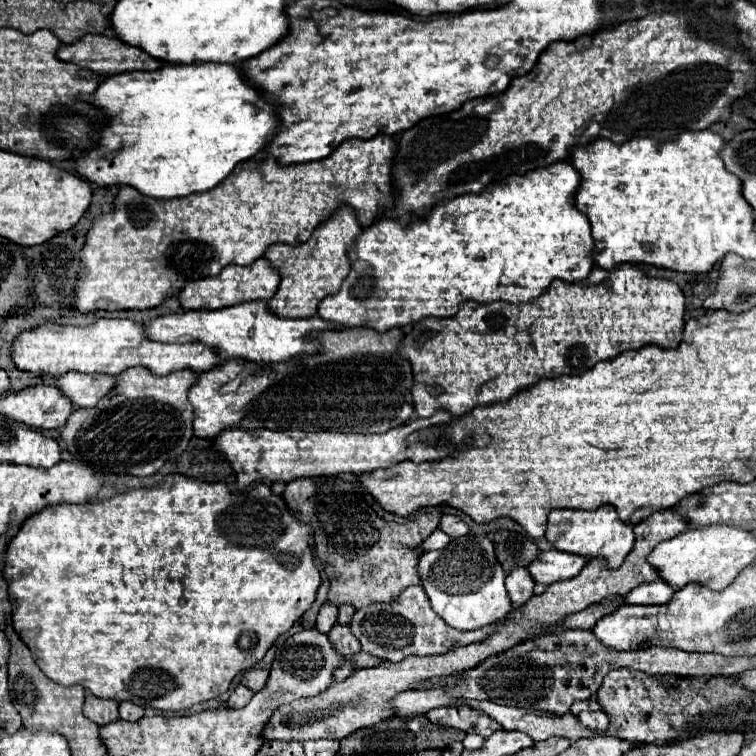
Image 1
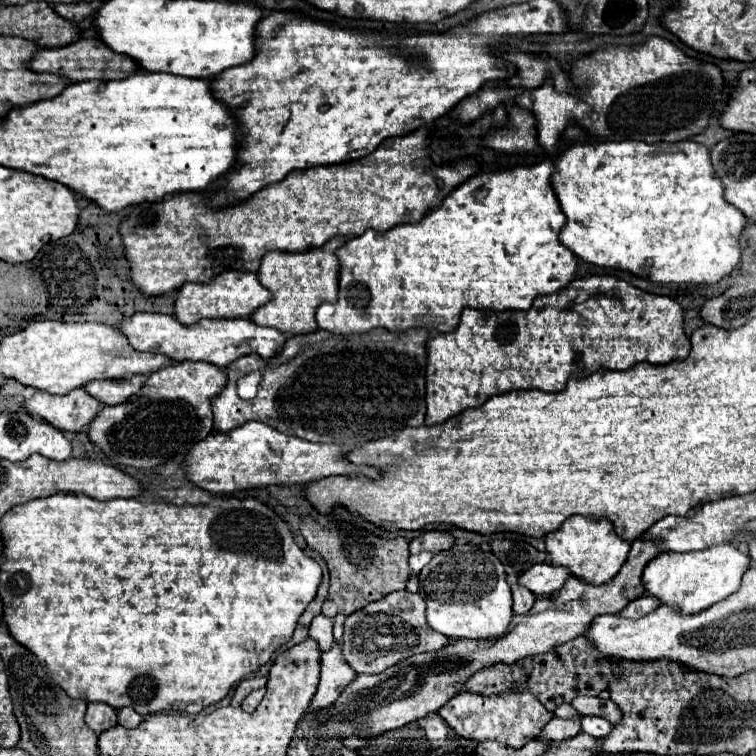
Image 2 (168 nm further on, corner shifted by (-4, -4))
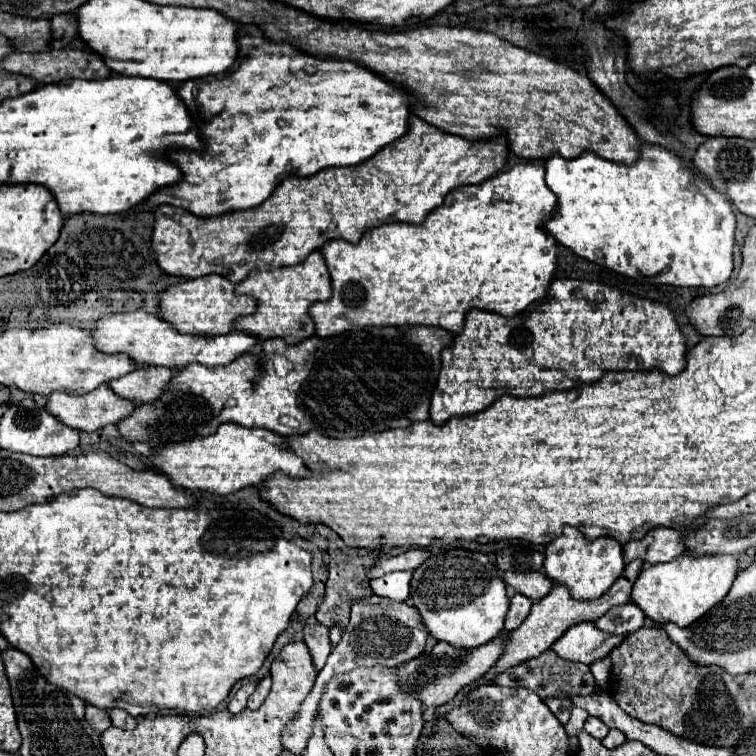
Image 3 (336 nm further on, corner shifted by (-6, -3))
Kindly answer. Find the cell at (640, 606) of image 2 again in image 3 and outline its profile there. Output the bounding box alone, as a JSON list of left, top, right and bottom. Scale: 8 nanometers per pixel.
[595,603,645,635]

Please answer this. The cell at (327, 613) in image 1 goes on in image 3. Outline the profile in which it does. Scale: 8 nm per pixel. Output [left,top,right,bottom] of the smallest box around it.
[303,623,331,671]

